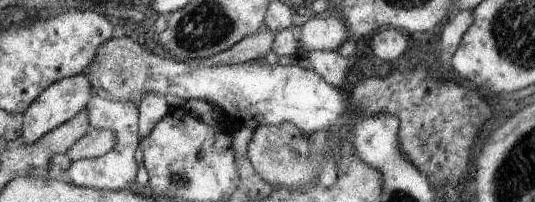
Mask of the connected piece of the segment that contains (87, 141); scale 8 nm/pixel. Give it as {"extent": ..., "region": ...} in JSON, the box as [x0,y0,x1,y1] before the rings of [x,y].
{"extent":[65,129,115,162],"region":[[[90,129],[65,154],[72,162],[86,158],[97,158],[108,153],[115,145],[114,133]]]}

